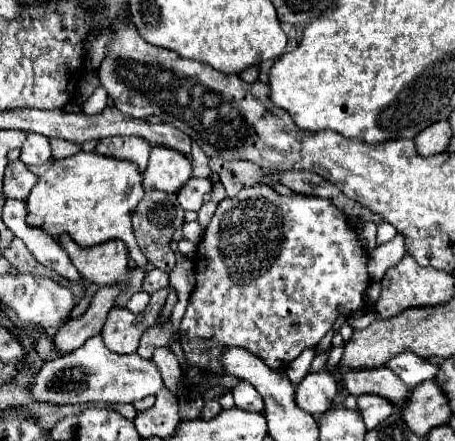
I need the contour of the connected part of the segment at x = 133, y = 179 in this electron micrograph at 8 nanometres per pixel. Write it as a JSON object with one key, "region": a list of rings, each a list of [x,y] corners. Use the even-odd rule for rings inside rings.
{"region":[[[80,151],[74,157],[54,161],[54,165],[38,179],[26,201],[28,223],[44,229],[54,239],[62,233],[68,233],[80,247],[92,247],[110,239],[122,239],[130,247],[130,257],[146,273],[148,259],[140,253],[130,223],[130,217],[142,197],[144,185],[138,165],[104,157],[94,151]]]}

